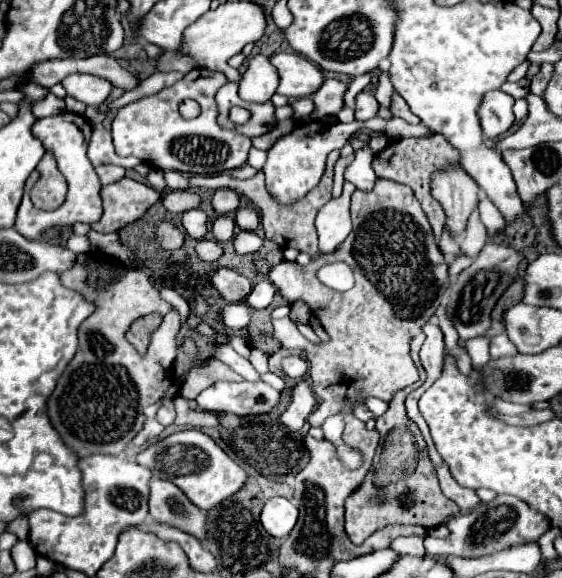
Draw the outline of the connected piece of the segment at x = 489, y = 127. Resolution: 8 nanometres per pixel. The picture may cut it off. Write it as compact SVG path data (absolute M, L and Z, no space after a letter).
M490 91L490 95L486 95L480 111L482 131L486 139L494 139L512 127L512 123L516 121L512 107L514 97L510 97L504 91Z

